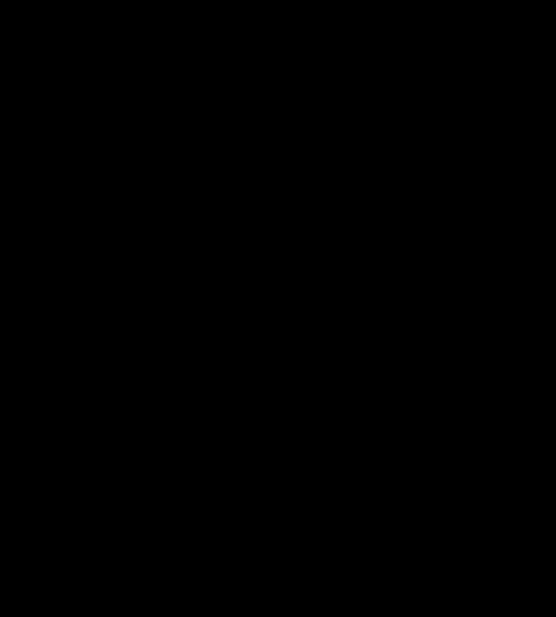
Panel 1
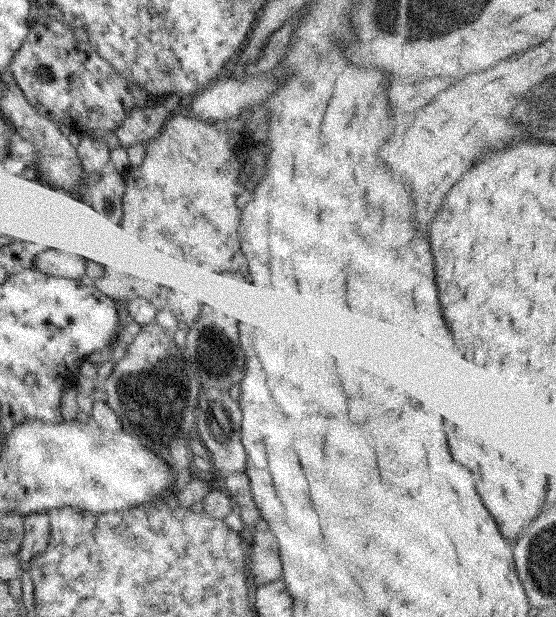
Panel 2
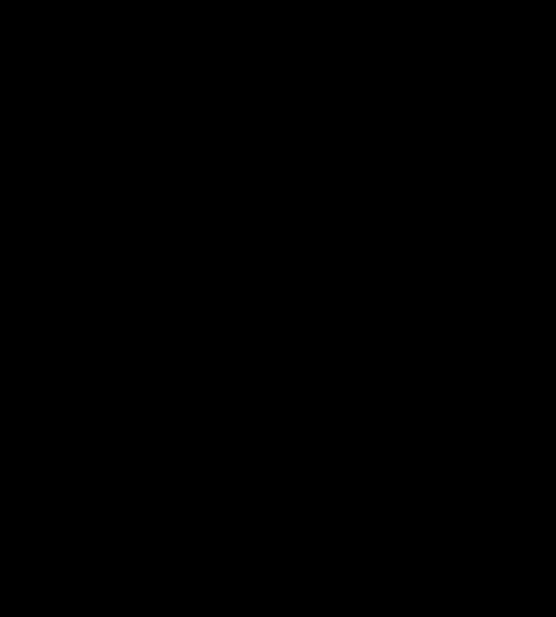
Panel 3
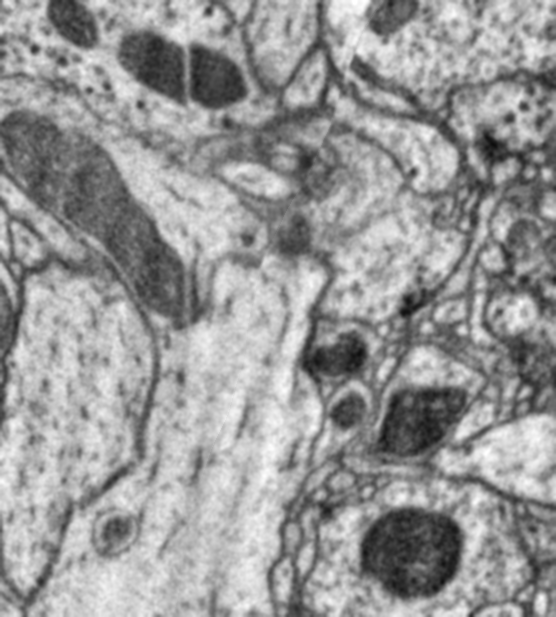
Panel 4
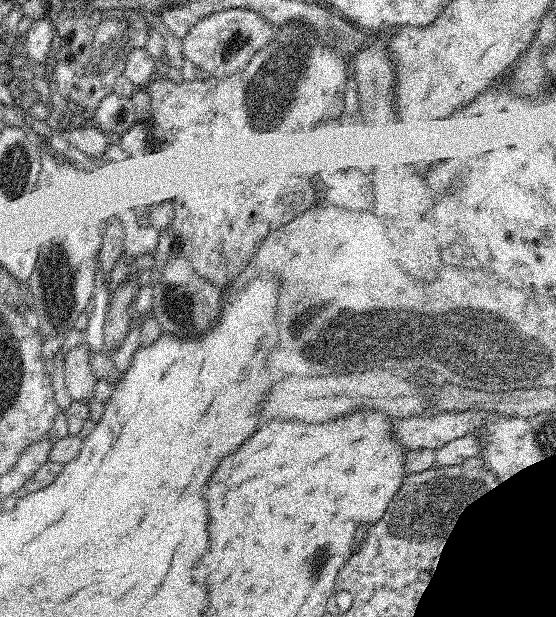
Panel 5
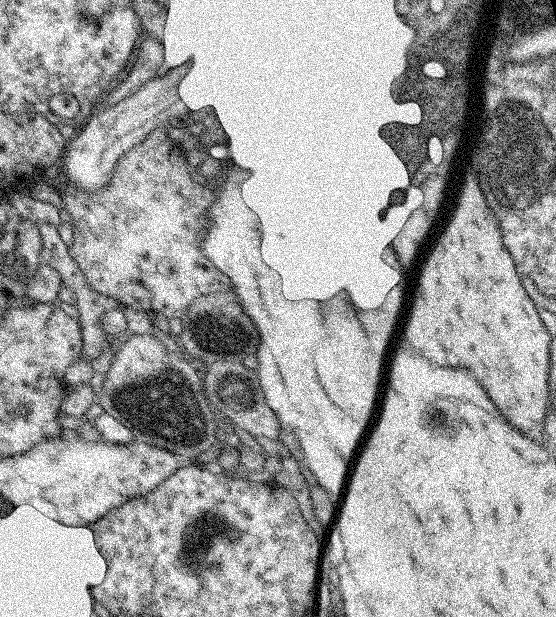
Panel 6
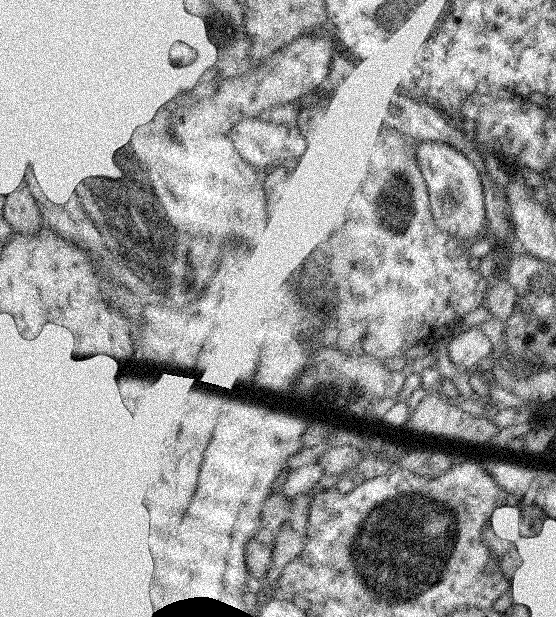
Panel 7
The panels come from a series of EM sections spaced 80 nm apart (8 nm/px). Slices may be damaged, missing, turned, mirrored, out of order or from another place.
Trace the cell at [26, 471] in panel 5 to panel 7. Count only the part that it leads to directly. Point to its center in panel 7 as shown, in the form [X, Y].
[292, 540]

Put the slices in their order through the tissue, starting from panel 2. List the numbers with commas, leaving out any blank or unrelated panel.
2, 6, 4, 7, 5

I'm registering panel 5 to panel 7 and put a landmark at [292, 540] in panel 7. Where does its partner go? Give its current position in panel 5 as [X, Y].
[32, 449]

